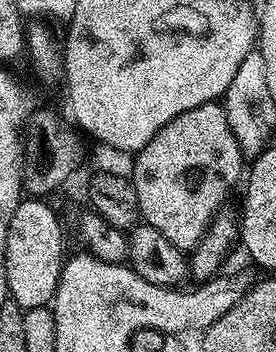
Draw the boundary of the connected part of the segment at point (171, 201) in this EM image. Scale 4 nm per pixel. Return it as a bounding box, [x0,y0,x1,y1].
[131,101,243,250]

